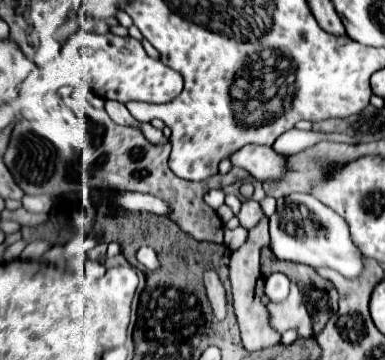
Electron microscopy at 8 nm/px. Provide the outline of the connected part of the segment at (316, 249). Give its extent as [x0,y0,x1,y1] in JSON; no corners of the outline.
[269,193,363,277]

